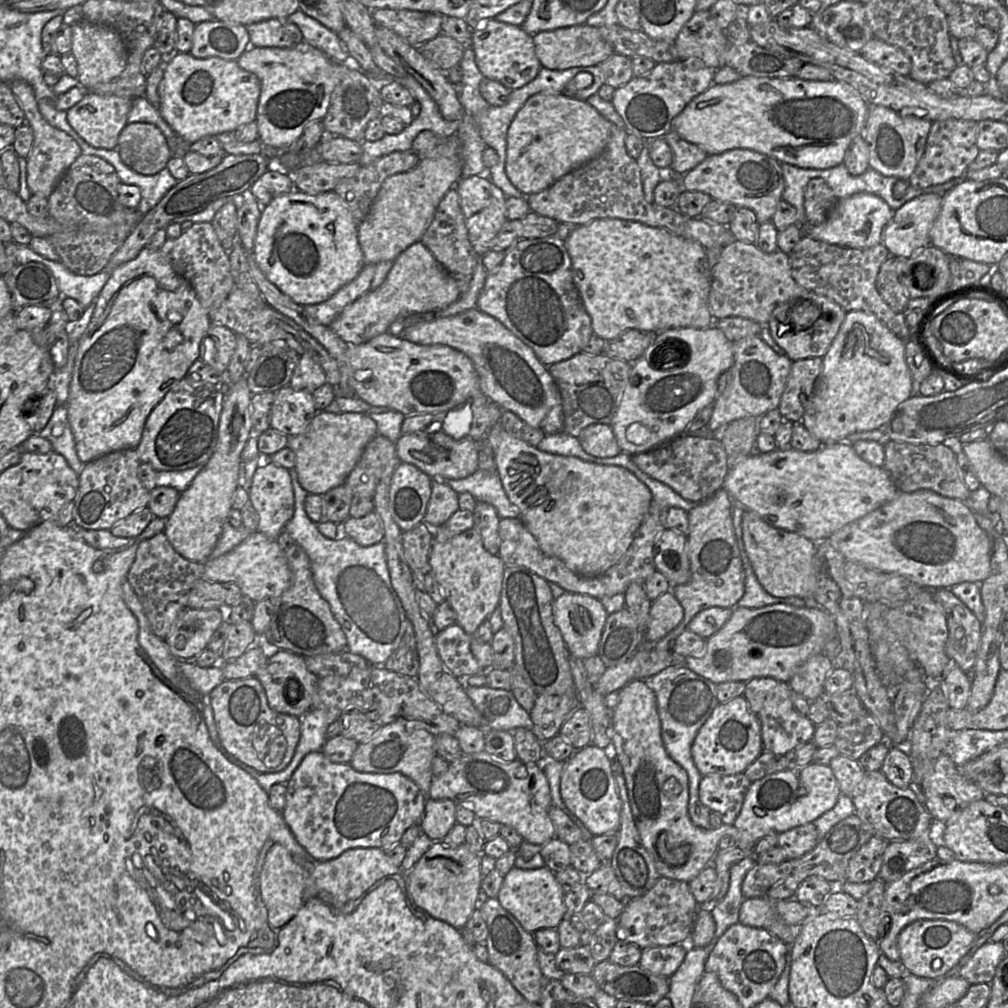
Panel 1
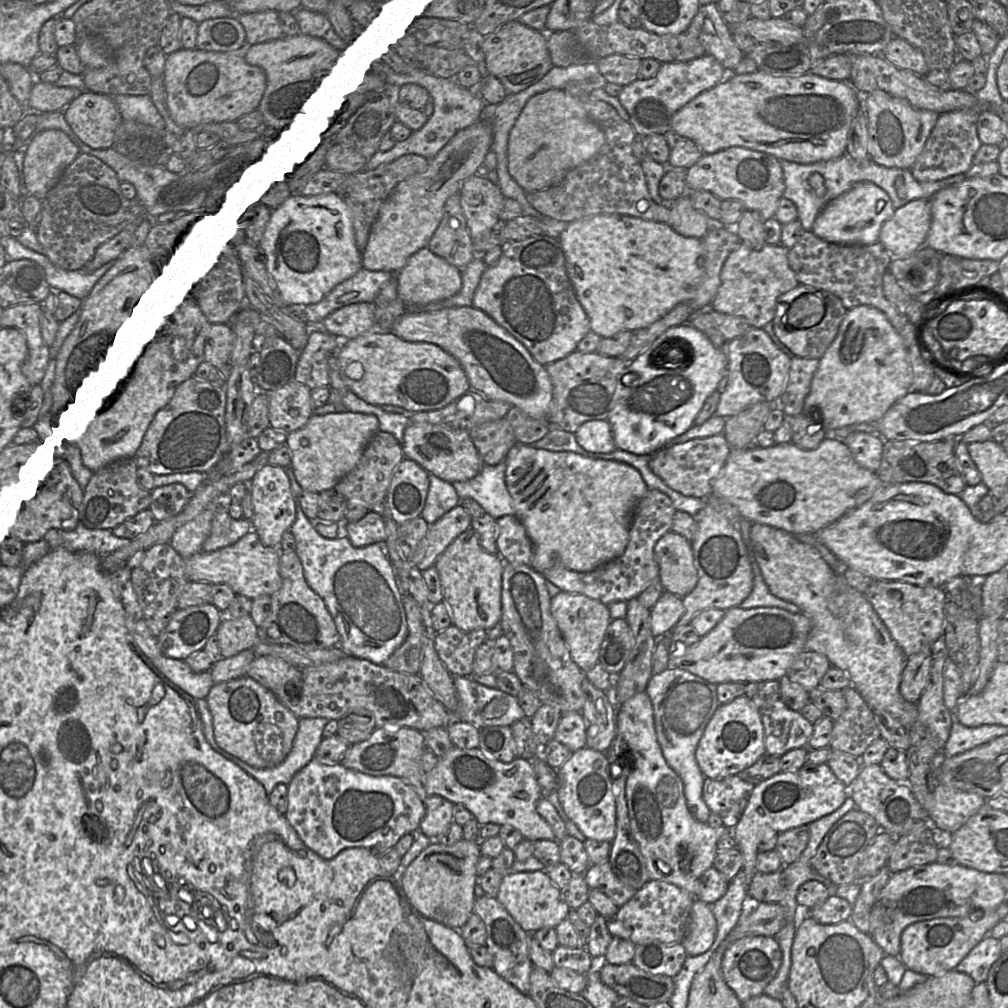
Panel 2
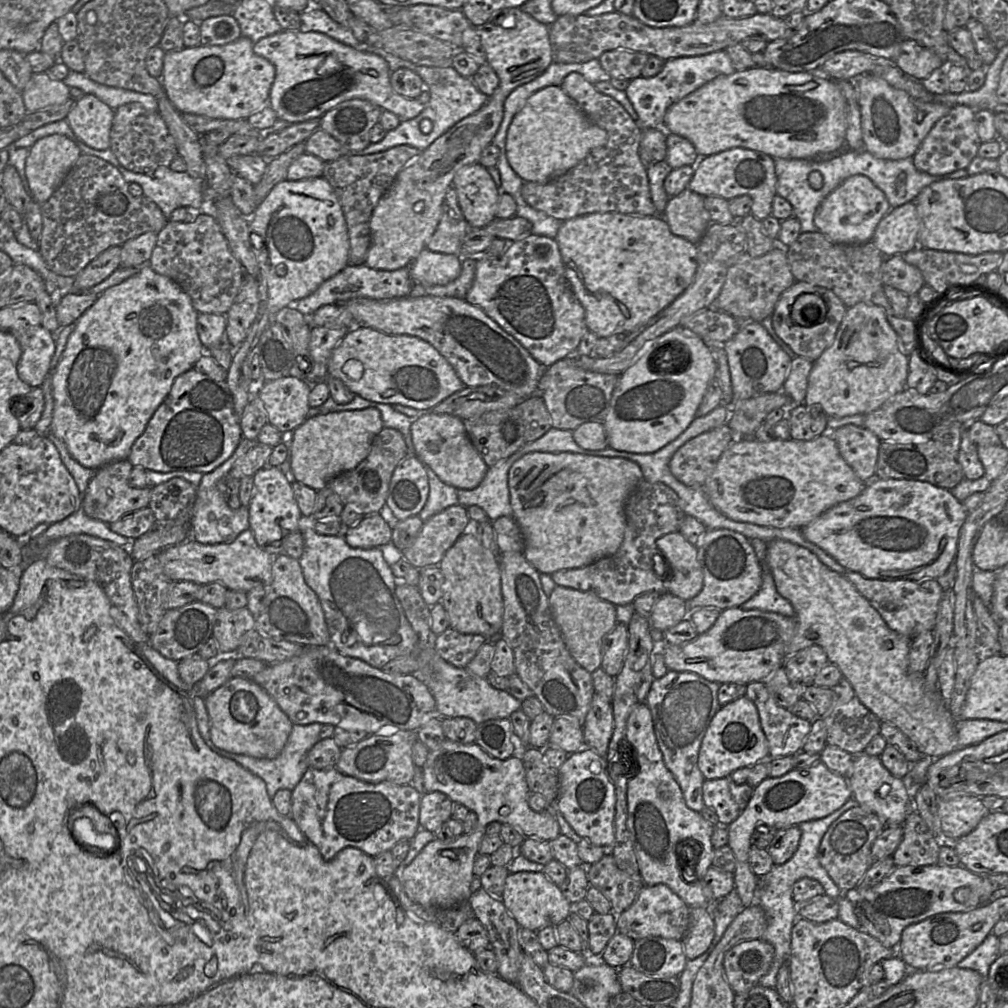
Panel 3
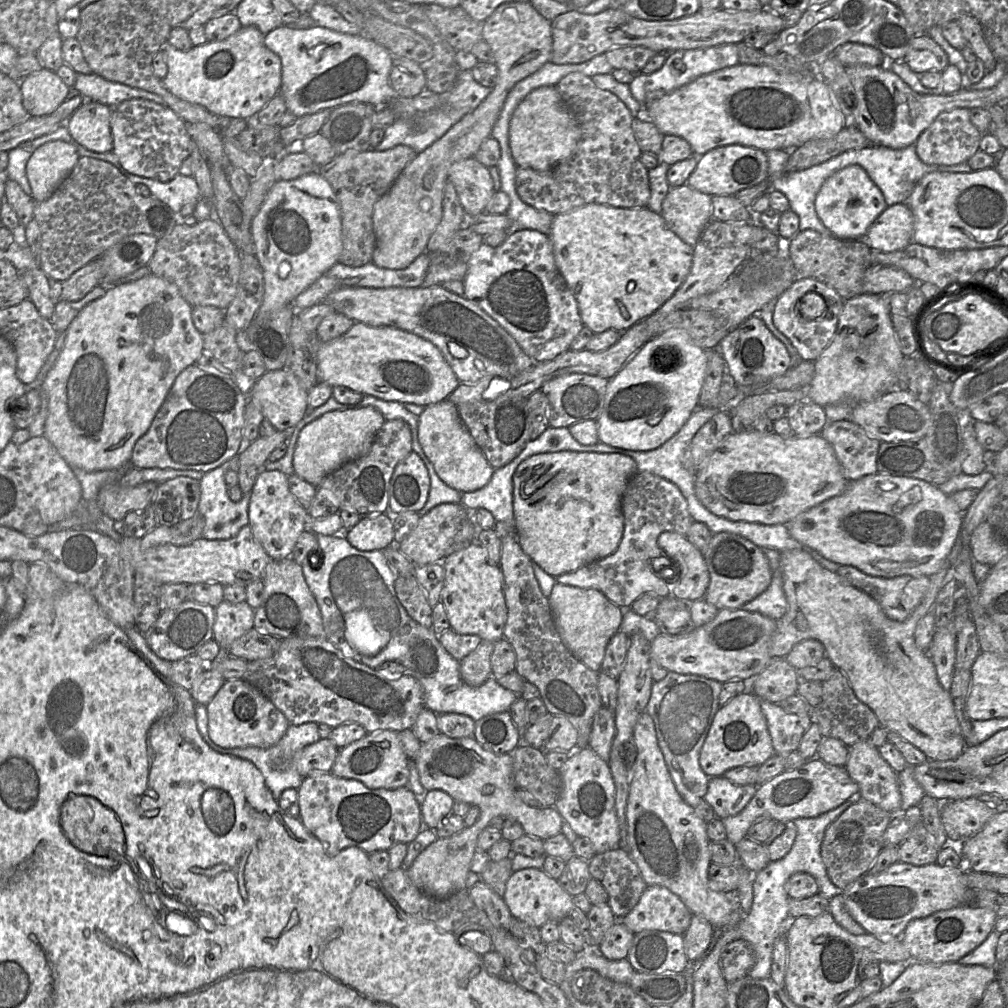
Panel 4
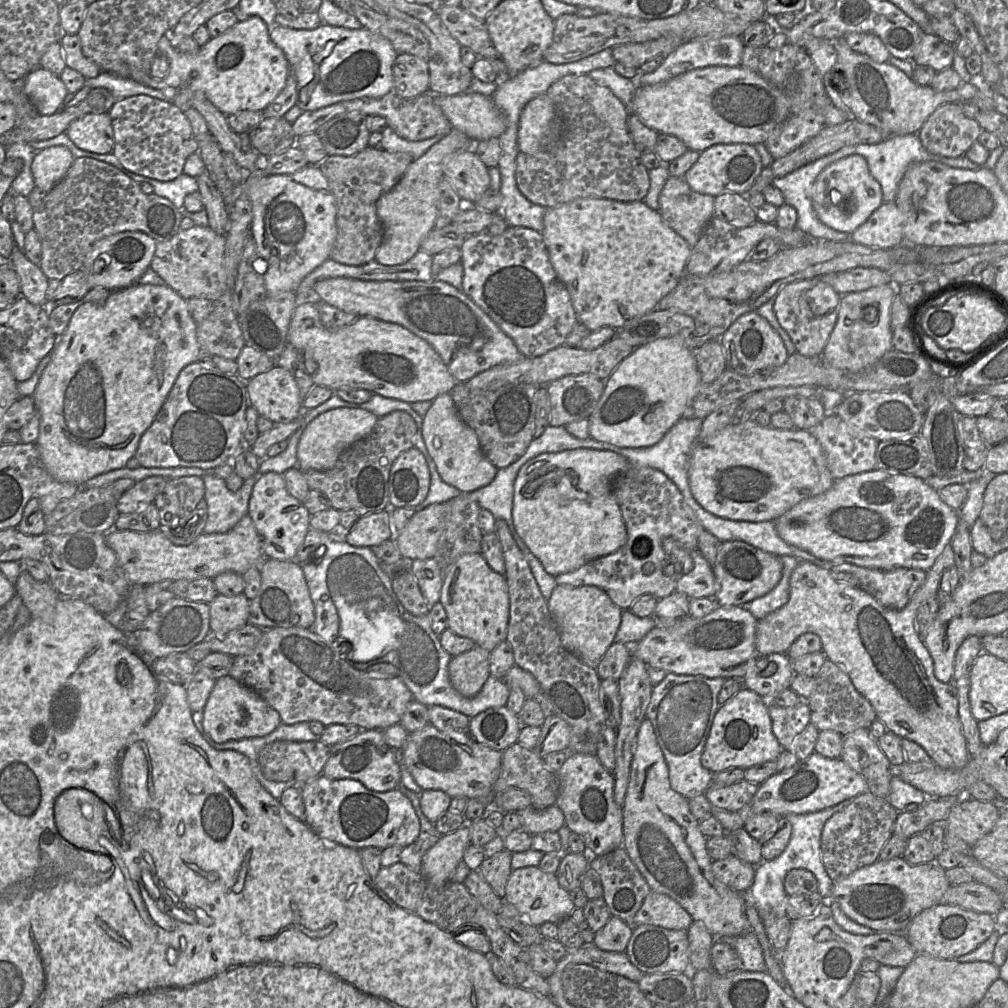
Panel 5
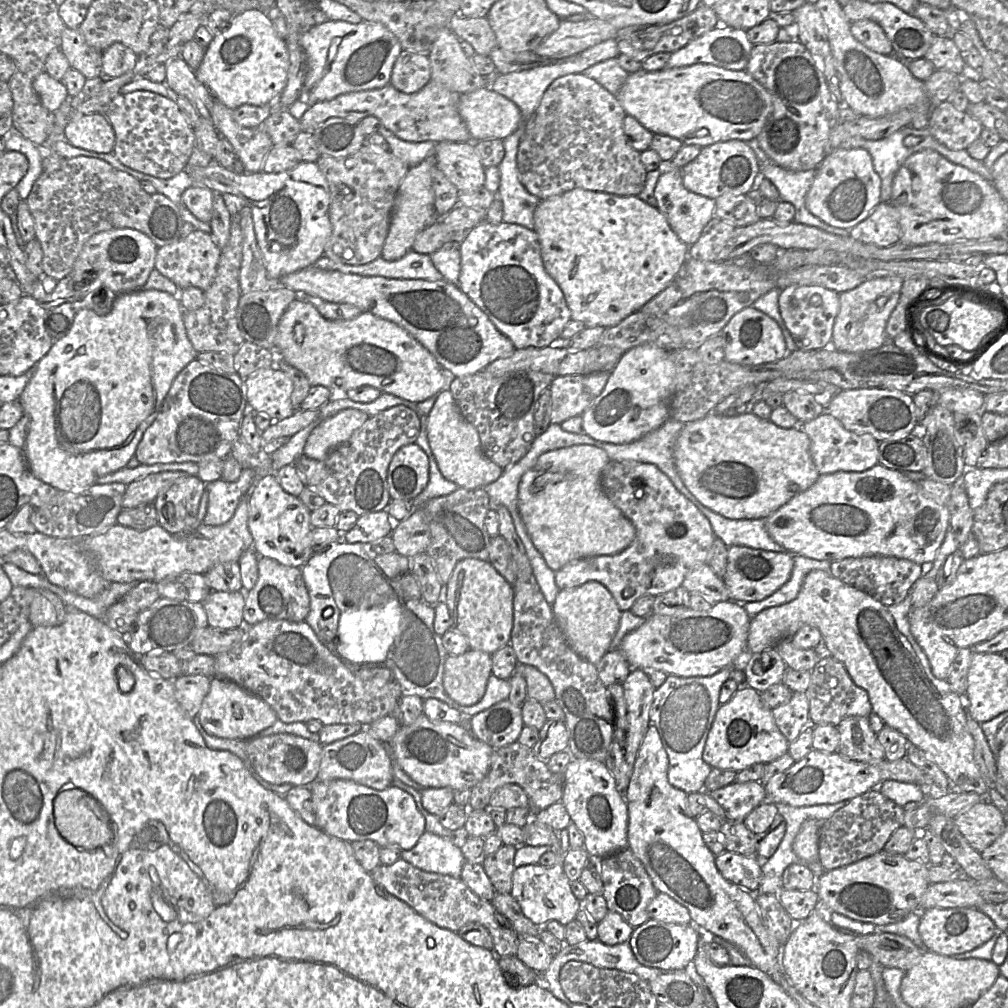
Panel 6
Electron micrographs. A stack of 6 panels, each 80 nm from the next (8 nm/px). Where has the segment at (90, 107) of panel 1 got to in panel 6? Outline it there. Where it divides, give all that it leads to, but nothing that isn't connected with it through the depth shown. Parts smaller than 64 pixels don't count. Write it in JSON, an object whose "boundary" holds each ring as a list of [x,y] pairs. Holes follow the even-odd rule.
{"boundary":[[[100,114],[72,117],[63,131],[74,147],[97,153],[112,153],[115,133],[109,121]]]}

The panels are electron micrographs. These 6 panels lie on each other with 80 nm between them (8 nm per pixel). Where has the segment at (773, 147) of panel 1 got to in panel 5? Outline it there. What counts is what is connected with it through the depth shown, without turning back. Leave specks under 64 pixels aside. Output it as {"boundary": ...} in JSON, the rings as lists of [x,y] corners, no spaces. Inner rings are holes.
{"boundary":[[[739,65],[697,68],[655,85],[637,86],[630,114],[635,114],[646,126],[660,134],[677,137],[688,149],[702,152],[716,144],[765,143],[790,115],[802,113],[808,109],[822,114],[825,126],[838,125],[850,118],[850,115],[832,103],[827,93],[788,98],[775,85]]]}

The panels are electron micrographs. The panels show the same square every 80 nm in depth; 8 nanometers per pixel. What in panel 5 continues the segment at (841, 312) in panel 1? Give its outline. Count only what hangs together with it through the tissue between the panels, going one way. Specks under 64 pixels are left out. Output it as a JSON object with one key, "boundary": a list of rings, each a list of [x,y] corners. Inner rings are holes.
{"boundary":[[[820,278],[799,280],[785,285],[774,297],[774,312],[780,326],[787,332],[795,345],[796,352],[803,356],[821,355],[838,319],[842,295]],[[821,298],[828,305],[828,312],[816,316],[809,308],[809,299]]]}

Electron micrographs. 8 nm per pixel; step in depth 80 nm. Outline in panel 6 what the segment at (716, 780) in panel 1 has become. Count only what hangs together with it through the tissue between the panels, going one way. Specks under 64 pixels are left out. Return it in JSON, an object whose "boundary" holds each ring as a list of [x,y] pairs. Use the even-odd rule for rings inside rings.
{"boundary":[[[760,781],[733,782],[708,793],[725,810],[726,820],[744,821],[765,800],[767,795],[764,786]]]}

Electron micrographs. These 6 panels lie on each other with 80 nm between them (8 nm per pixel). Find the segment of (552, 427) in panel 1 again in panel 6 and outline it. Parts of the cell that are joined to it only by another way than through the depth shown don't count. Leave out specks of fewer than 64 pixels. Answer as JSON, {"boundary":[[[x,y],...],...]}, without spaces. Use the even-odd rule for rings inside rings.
{"boundary":[[[310,266],[285,275],[276,284],[298,294],[309,294],[333,303],[347,303],[402,327],[421,343],[445,372],[463,377],[484,370],[498,358],[510,356],[515,347],[488,316],[453,283],[445,279],[395,279],[328,271]]]}

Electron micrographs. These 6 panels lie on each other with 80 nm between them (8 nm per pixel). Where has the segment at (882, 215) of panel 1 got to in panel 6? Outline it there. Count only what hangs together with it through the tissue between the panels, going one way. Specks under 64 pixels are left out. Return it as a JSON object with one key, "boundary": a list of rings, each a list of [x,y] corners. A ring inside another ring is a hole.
{"boundary":[[[839,147],[829,151],[817,167],[805,205],[811,214],[826,224],[850,230],[881,203],[880,193],[881,180],[874,170],[869,152],[861,148]]]}

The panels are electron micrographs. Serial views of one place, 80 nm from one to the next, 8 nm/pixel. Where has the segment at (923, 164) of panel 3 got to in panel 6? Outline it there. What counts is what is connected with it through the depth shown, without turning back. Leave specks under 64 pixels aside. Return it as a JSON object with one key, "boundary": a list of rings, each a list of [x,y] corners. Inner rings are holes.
{"boundary":[[[945,101],[933,107],[927,128],[939,143],[957,151],[966,150],[972,142],[980,138],[984,127],[977,119]]]}

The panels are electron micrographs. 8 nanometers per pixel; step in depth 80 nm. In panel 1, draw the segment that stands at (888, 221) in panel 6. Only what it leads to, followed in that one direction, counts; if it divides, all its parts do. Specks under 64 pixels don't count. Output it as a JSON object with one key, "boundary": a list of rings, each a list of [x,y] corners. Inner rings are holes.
{"boundary":[[[922,194],[894,211],[882,232],[882,243],[890,256],[909,258],[930,245],[930,230],[937,219],[943,195]]]}

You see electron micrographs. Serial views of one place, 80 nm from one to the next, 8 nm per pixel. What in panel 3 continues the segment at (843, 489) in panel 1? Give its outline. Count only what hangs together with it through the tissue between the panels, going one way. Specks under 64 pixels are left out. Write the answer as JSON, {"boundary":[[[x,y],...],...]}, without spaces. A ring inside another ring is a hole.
{"boundary":[[[822,435],[810,441],[794,440],[792,438],[788,440],[781,440],[775,438],[769,442],[761,442],[754,439],[753,437],[735,439],[720,456],[713,472],[707,478],[703,486],[703,490],[711,504],[723,515],[733,521],[751,523],[759,526],[773,528],[802,529],[832,506],[858,496],[865,489],[865,487],[866,483],[863,482],[855,474],[852,468],[846,463],[846,461],[841,456],[836,442],[827,435]]]}

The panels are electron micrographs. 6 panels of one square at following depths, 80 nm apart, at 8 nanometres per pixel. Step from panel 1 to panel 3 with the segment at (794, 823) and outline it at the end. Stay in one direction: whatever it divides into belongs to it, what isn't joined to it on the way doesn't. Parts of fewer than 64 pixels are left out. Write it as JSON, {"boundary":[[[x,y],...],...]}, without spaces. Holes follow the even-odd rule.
{"boundary":[[[821,761],[807,768],[793,769],[780,777],[768,777],[754,787],[744,811],[727,826],[728,845],[736,859],[734,888],[744,908],[751,906],[756,900],[758,885],[758,877],[752,872],[749,864],[749,850],[754,831],[759,826],[779,830],[824,818],[841,808],[850,798],[852,792],[847,778],[829,770]]]}

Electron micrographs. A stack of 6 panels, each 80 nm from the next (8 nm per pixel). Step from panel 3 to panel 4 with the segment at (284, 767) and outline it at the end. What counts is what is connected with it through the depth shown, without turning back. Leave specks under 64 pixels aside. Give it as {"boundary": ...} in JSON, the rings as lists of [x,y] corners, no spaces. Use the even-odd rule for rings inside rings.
{"boundary":[[[307,722],[301,725],[290,724],[286,733],[278,743],[268,748],[222,748],[214,742],[211,742],[211,744],[214,746],[213,750],[218,753],[235,756],[252,762],[263,775],[266,786],[269,788],[277,802],[277,799],[284,790],[288,788],[298,789],[301,785],[304,777],[299,774],[293,765],[293,756],[298,750],[319,741],[320,735],[318,726],[319,724],[314,722]]]}

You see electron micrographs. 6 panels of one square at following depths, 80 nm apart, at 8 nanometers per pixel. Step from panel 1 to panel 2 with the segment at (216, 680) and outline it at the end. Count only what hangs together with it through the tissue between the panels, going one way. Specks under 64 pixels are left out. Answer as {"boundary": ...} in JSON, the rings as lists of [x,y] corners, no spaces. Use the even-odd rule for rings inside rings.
{"boundary":[[[161,655],[151,662],[163,676],[194,700],[205,699],[214,686],[210,671],[195,673],[184,660]]]}

